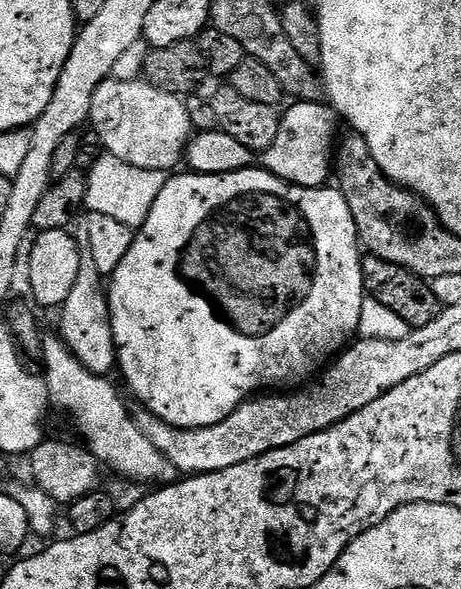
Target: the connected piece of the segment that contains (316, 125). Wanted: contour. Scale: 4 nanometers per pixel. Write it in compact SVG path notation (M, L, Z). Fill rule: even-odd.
M295 102L286 111L282 111L279 120L279 131L275 137L275 142L265 151L262 151L262 165L271 173L276 174L285 182L290 182L293 186L313 186L322 187L323 182L333 174L333 155L337 149L337 133L335 134L335 122L337 115L330 105L319 102Z

